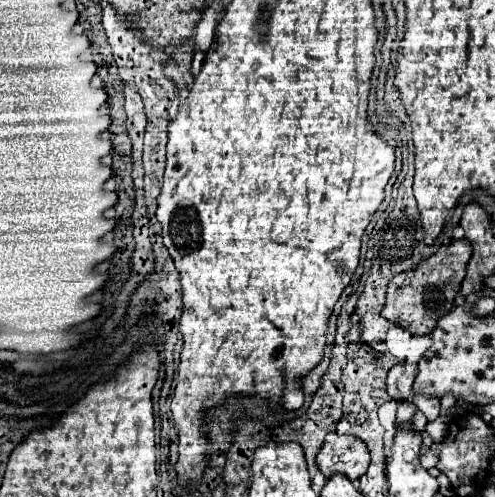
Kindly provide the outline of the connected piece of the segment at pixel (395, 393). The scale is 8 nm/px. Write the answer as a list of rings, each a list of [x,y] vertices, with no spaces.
[[[406,361],[396,363],[388,371],[388,379],[386,379],[388,395],[396,401],[408,399],[412,395],[412,383],[414,383],[416,373],[418,373],[418,367],[414,363],[406,363]]]

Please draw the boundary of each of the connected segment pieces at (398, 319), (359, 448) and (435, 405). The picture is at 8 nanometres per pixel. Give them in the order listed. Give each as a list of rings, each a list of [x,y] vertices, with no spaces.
[[[466,237],[454,239],[450,245],[442,245],[436,255],[420,261],[416,269],[398,273],[388,283],[382,317],[386,317],[390,323],[404,327],[412,335],[430,335],[434,331],[436,321],[442,315],[452,311],[454,297],[466,275],[466,265],[468,265],[470,257],[472,257],[472,249],[470,249],[470,243],[466,241]]]
[[[330,433],[320,453],[316,455],[316,465],[326,479],[336,473],[342,473],[350,481],[354,481],[368,471],[370,453],[358,437]]]
[[[414,395],[412,401],[416,403],[416,407],[426,415],[428,421],[436,421],[438,413],[440,413],[440,401],[436,397],[426,397],[426,395]]]

